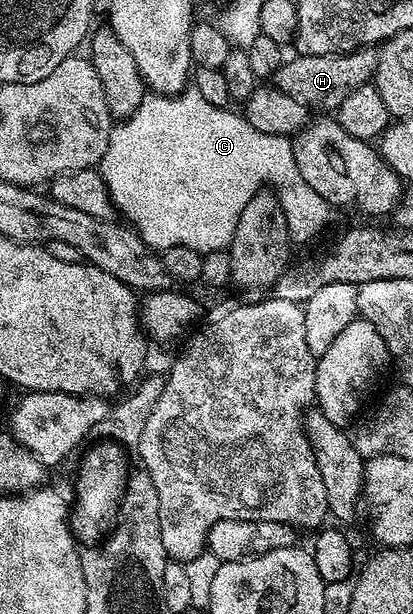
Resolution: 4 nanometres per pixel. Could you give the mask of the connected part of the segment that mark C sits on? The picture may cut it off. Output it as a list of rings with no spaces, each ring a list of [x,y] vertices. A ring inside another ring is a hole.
[[[188,87],[178,95],[151,93],[144,96],[141,107],[112,128],[107,150],[97,168],[107,185],[112,206],[128,217],[126,220],[150,249],[162,251],[184,245],[202,254],[227,249],[235,234],[237,219],[241,219],[241,211],[245,211],[249,199],[268,183],[278,192],[287,220],[287,234],[296,246],[313,240],[326,225],[327,201],[321,199],[321,195],[305,183],[301,171],[297,171],[291,141],[286,137],[265,135],[265,131],[257,131],[257,127],[248,123],[246,117],[231,111],[205,103],[201,91]]]

